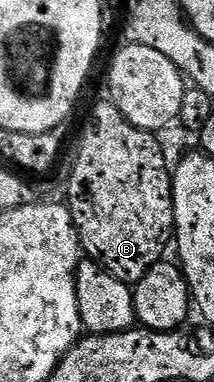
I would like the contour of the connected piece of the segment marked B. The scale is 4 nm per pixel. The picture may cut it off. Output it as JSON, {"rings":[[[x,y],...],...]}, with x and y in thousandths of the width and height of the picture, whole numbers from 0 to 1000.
{"rings":[[[481,257],[421,293],[383,359],[364,366],[364,411],[327,450],[327,484],[308,503],[327,510],[318,542],[364,607],[379,657],[425,681],[458,683],[500,712],[519,712],[561,738],[631,746],[762,678],[776,647],[799,647],[822,618],[813,594],[813,529],[785,484],[804,450],[785,437],[785,411],[757,401],[734,353],[617,330],[579,309],[570,291],[509,259]]]}

